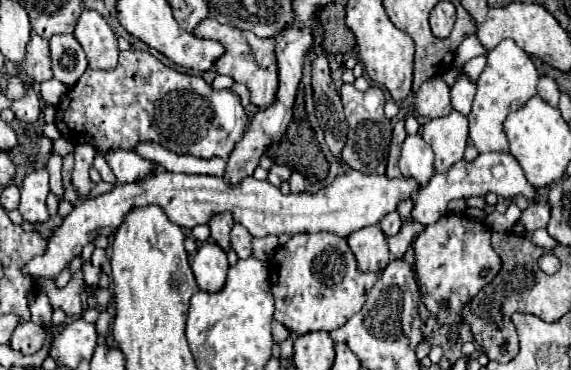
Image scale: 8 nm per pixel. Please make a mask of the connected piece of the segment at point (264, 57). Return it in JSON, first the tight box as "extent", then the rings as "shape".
{"extent":[194,17,278,109],"shape":[[[208,17],[204,19],[196,29],[194,35],[200,39],[216,39],[224,45],[226,53],[216,61],[216,71],[220,75],[228,75],[238,83],[244,83],[250,89],[250,101],[264,109],[272,105],[272,99],[276,99],[276,79],[278,79],[278,67],[276,67],[276,57],[274,57],[274,39],[260,39],[252,33],[240,31],[230,25],[222,25],[216,19]]]}

